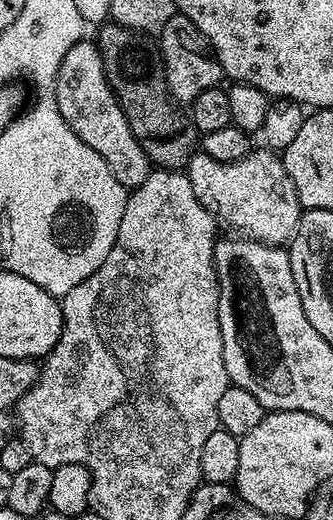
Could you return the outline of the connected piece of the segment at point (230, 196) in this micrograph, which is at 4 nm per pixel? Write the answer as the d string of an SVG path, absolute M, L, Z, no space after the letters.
M253 149L239 161L224 163L203 153L194 153L187 174L196 197L210 214L222 224L234 227L237 230L234 232L244 238L285 245L296 233L303 208L280 154Z

